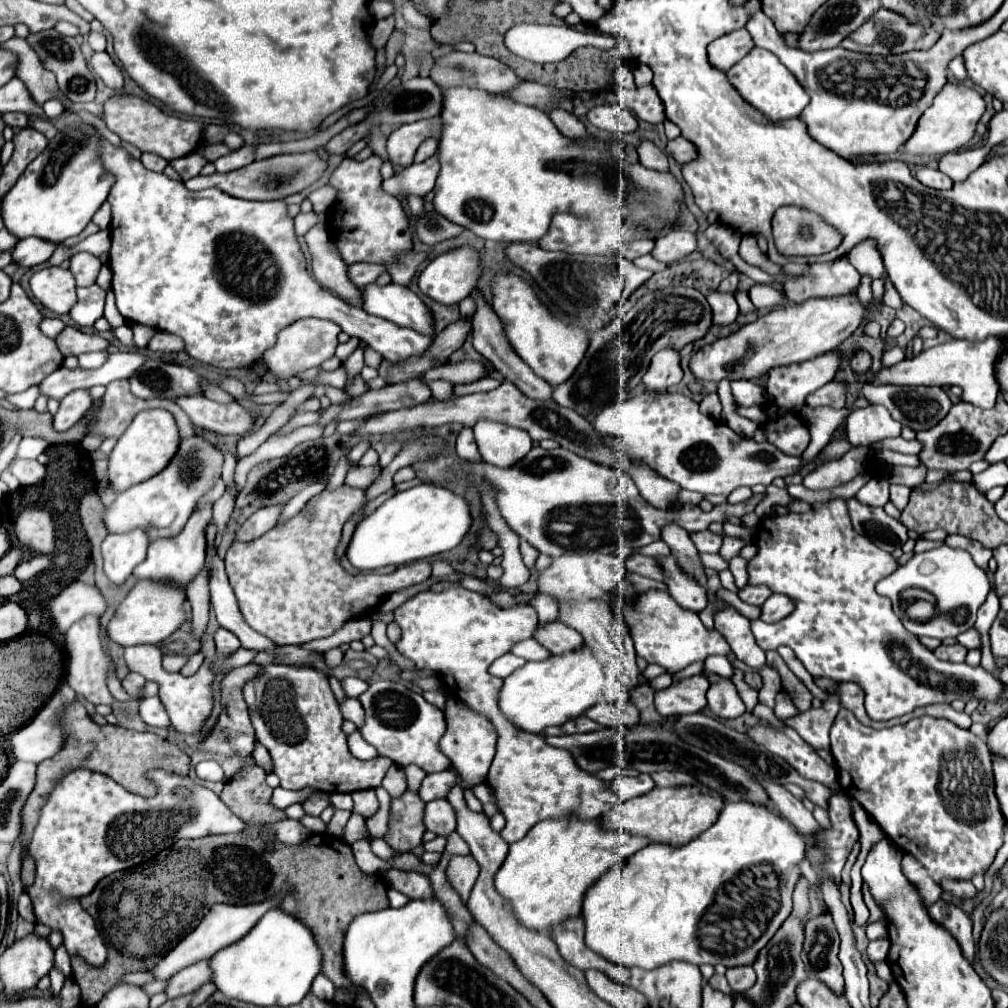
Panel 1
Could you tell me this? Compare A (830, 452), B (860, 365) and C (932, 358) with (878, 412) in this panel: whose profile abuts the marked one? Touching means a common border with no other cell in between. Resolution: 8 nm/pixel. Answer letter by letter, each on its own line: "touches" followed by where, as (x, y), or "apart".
A: touches (850, 442)
B: apart
C: apart

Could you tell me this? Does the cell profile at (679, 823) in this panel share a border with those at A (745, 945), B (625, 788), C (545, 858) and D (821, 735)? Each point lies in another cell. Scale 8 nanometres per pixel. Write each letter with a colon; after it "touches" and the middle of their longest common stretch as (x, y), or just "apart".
A: touches (693, 838)
B: touches (638, 795)
C: touches (623, 831)
D: apart

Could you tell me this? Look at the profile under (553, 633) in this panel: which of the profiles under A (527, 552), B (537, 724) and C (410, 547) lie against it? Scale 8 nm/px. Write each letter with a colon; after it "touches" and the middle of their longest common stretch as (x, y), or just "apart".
A: apart
B: touches (569, 652)
C: apart

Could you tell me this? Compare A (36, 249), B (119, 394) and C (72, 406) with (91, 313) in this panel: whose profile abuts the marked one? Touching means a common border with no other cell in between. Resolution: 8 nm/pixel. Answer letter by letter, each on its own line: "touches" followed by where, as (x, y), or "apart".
A: apart
B: apart
C: apart

